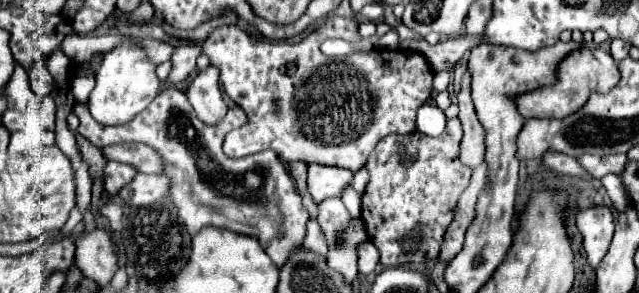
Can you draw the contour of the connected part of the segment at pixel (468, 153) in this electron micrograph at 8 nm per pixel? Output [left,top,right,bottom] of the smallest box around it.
[457,73,483,167]

